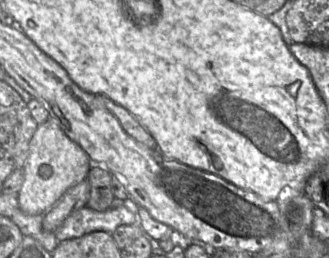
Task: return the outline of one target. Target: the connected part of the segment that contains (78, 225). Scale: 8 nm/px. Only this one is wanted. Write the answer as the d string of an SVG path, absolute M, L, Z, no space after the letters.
M123 203L105 211L95 211L86 206L71 212L55 230L58 242L82 237L95 231L112 233L118 226L135 224L136 216Z

